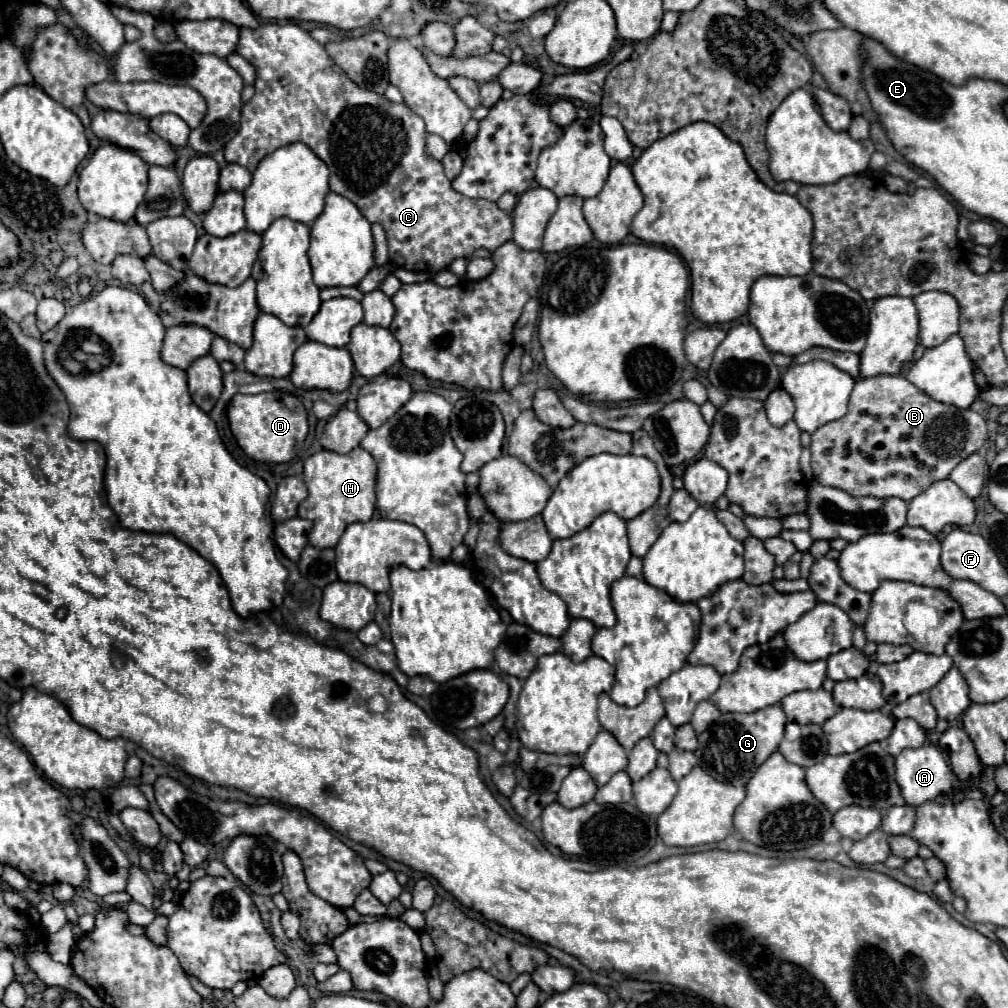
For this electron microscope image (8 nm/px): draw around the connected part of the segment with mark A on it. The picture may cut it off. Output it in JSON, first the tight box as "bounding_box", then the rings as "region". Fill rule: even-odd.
{"bounding_box":[896,744,954,806],"region":[[[924,744],[916,750],[902,750],[896,756],[896,782],[900,786],[900,792],[906,800],[906,804],[910,804],[910,806],[920,806],[924,802],[940,796],[942,792],[952,790],[952,784],[954,784],[952,778],[954,778],[954,774],[936,746]]]}

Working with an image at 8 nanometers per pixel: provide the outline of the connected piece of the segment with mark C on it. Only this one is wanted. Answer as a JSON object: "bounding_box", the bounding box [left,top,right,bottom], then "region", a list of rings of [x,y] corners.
{"bounding_box":[226,24,512,272],"region":[[[262,24],[260,30],[240,28],[236,52],[244,56],[258,72],[256,94],[244,104],[238,134],[226,144],[226,162],[254,170],[256,164],[280,146],[304,142],[330,170],[330,190],[348,198],[370,220],[378,222],[388,238],[392,264],[412,272],[440,272],[456,258],[468,258],[478,248],[494,252],[512,240],[512,218],[494,202],[474,200],[456,192],[446,178],[442,164],[424,152],[424,120],[406,104],[394,104],[386,96],[360,90],[318,44],[298,24]]]}

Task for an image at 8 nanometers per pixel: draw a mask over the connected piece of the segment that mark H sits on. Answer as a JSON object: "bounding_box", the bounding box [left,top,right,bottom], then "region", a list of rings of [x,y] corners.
{"bounding_box":[298,448,376,548],"region":[[[354,448],[348,454],[320,450],[304,462],[304,484],[308,498],[298,506],[298,516],[312,520],[314,528],[308,542],[318,548],[334,548],[348,524],[366,522],[372,518],[376,502],[376,462],[364,448]]]}

